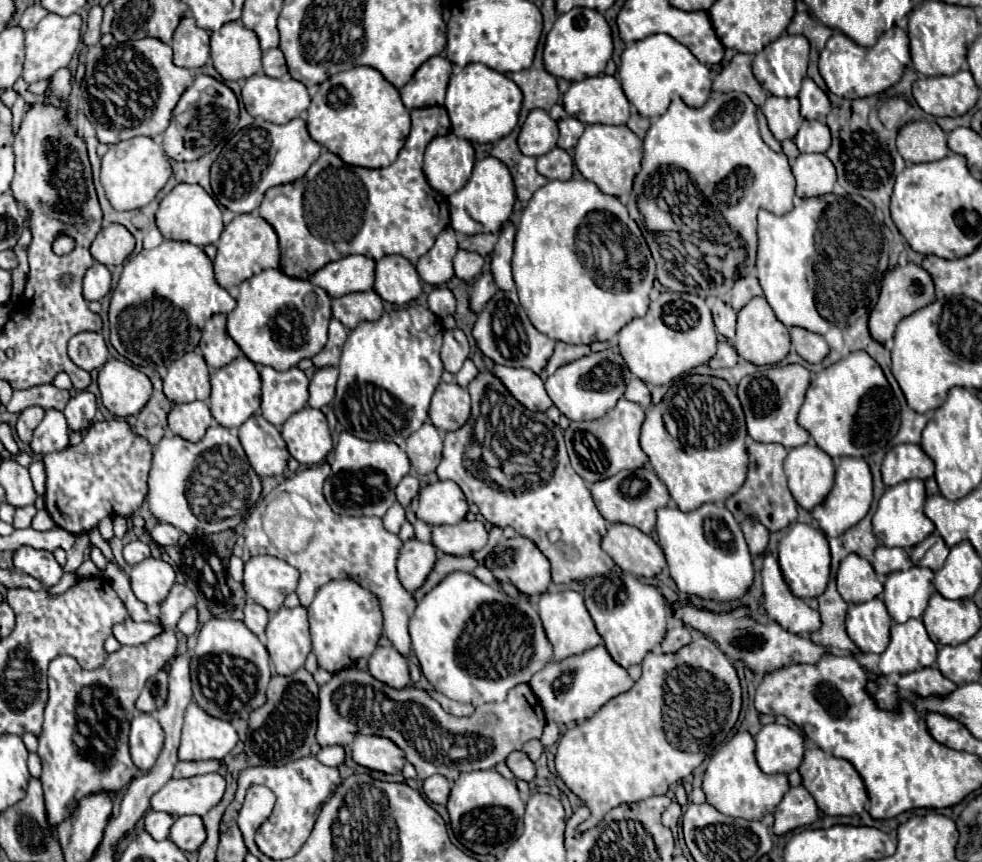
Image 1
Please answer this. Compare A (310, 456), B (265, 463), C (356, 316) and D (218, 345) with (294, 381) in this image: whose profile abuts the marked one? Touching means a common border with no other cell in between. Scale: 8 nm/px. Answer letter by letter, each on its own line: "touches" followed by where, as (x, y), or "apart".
A: touches (292, 414)
B: touches (268, 420)
C: apart
D: apart

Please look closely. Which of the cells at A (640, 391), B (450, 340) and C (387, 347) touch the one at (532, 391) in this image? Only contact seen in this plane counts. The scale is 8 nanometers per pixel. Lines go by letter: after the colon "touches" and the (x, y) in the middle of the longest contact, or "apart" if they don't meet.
A: apart
B: apart
C: apart

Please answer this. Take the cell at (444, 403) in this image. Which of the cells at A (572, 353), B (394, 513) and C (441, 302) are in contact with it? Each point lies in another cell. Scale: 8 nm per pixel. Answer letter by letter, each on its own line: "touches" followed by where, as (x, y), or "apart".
A: apart
B: apart
C: apart

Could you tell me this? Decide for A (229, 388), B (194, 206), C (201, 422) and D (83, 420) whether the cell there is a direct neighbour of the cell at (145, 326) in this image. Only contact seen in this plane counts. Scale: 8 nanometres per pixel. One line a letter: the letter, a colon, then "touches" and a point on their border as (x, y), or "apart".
A: apart
B: touches (185, 241)
C: apart
D: apart

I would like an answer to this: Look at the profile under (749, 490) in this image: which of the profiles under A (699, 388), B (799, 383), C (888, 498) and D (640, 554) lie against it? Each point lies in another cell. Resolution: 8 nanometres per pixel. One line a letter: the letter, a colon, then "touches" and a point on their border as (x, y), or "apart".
A: touches (747, 471)
B: touches (769, 442)
C: apart
D: apart

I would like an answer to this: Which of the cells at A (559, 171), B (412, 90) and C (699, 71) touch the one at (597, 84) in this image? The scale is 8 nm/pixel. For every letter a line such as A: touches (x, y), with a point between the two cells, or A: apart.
A: apart
B: apart
C: touches (623, 91)

